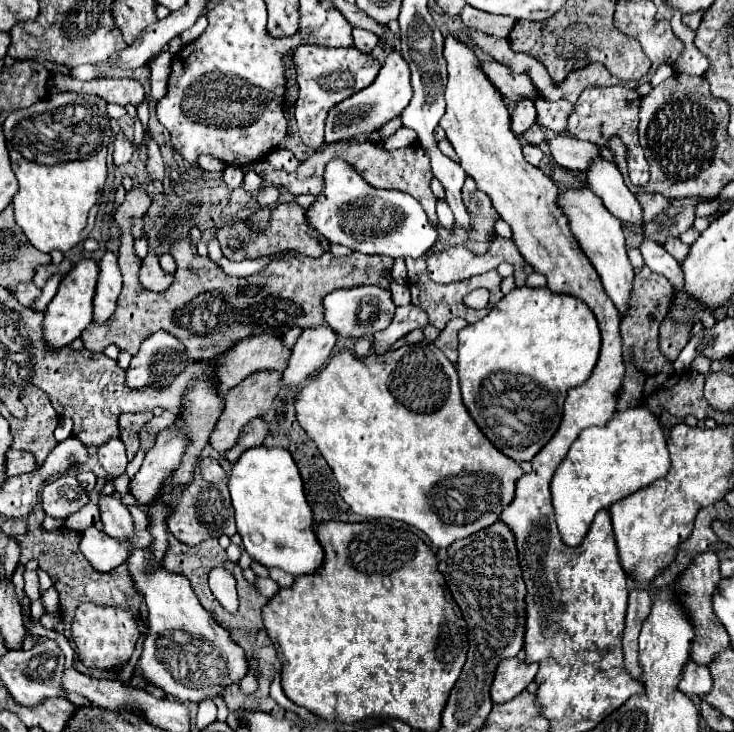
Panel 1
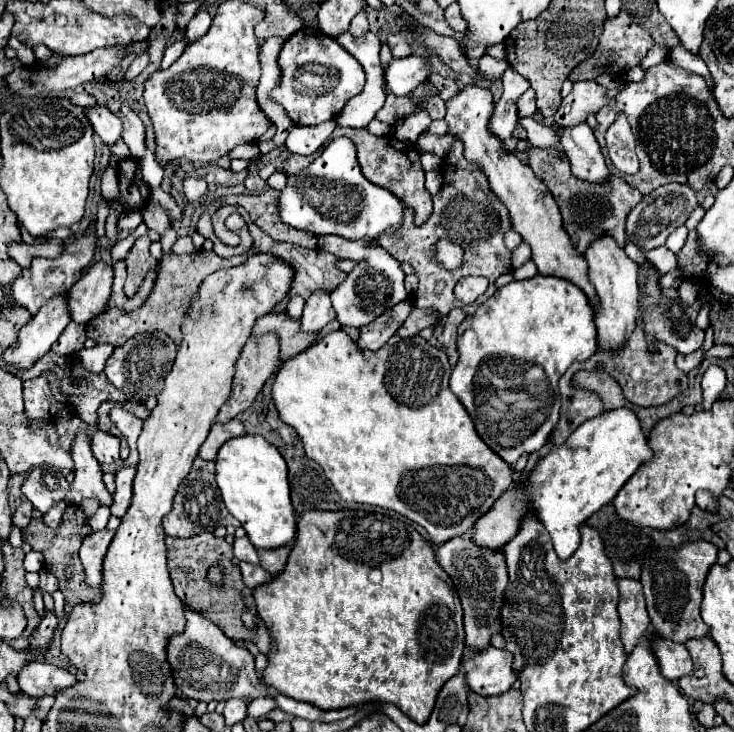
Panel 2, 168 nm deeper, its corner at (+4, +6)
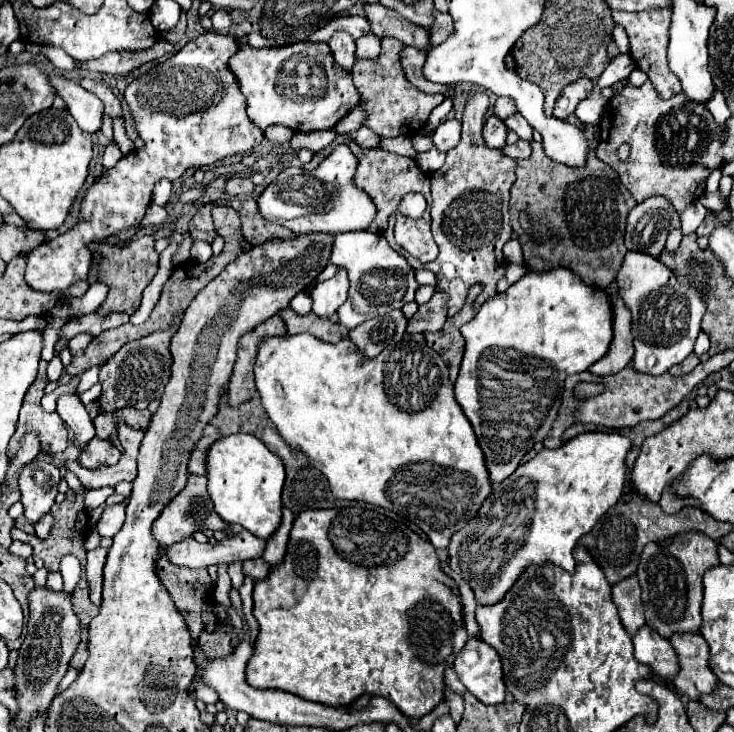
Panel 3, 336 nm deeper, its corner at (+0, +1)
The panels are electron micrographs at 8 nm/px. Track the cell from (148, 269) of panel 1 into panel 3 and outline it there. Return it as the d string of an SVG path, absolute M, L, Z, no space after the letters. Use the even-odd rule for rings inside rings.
M143 234L133 238L131 242L125 244L109 244L109 242L91 242L89 250L93 256L99 258L99 272L97 272L97 280L109 286L109 294L105 298L105 302L97 308L99 316L109 316L111 312L125 312L125 314L133 314L139 304L141 304L141 294L145 290L145 286L153 280L153 276L157 274L157 264L159 264L159 254L153 250L153 234Z

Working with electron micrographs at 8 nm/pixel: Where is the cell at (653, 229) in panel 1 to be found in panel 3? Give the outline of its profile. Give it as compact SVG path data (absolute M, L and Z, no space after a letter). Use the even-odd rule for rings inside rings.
M649 198L637 204L627 216L625 246L627 250L659 256L669 230L681 224L681 216L673 214L673 208L665 198Z

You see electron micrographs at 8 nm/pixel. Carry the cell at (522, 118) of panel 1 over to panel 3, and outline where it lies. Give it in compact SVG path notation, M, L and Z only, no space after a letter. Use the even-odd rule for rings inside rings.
M489 116L485 120L485 126L483 126L483 140L485 140L485 146L489 148L503 148L505 146L505 134L507 134L507 128L503 124L503 120L499 120L497 116Z

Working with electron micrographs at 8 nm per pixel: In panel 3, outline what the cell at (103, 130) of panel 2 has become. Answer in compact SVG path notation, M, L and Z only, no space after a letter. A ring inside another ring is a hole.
M49 74L49 84L55 90L57 96L61 96L67 104L69 114L75 118L75 122L81 126L81 130L95 134L101 128L101 116L103 116L103 104L97 96L87 92L77 82L61 76L61 74Z

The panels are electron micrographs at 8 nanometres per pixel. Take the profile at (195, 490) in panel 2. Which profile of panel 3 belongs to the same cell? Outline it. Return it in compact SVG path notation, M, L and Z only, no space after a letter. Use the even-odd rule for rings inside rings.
M189 474L185 488L161 510L159 518L153 522L151 534L153 538L161 544L161 546L169 546L171 542L181 542L181 538L193 536L195 530L207 530L207 532L215 532L215 530L223 530L227 524L217 518L215 510L209 506L209 498L205 498L205 476L193 476ZM205 512L205 514L203 514ZM201 514L205 516L205 520L201 518Z

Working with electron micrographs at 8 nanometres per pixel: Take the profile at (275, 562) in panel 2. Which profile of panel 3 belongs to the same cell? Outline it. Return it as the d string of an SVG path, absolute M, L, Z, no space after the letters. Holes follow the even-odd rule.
M283 506L283 516L281 516L281 524L279 528L273 532L273 536L267 540L267 548L263 554L263 560L269 562L271 566L277 566L283 556L285 556L285 548L287 548L287 540L289 540L289 530L293 526L293 514L289 508Z

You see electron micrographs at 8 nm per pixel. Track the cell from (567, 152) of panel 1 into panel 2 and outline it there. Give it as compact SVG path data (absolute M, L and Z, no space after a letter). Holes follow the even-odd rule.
M525 117L525 119L519 119L519 123L525 127L527 131L527 141L533 145L533 147L553 147L557 153L563 155L563 149L561 149L561 139L559 139L559 133L557 129L551 125L543 125L539 123L537 119L533 117Z

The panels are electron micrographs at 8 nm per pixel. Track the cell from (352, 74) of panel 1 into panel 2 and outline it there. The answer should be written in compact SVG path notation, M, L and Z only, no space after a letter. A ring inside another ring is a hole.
M303 27L293 33L279 53L283 77L271 97L279 101L295 125L319 125L339 115L345 103L363 91L365 71L351 53L319 29Z

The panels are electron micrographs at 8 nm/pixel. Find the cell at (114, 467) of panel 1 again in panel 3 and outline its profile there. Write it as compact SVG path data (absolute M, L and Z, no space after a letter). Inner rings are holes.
M93 438L79 454L77 462L85 468L99 468L99 466L111 466L111 464L117 464L121 458L119 450L107 442L107 440L99 440L99 438Z

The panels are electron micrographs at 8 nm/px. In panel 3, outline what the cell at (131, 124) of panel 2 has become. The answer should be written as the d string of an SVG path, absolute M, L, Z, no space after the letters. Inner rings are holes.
M81 78L79 80L81 86L85 86L85 90L93 92L105 106L105 112L109 112L109 116L121 116L121 104L117 100L117 96L103 84L95 82L95 80L89 80L89 78Z

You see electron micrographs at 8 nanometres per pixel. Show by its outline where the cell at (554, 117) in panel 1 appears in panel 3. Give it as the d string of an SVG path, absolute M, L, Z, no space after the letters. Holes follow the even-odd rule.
M497 98L495 100L495 104L493 104L493 114L497 116L497 118L507 118L509 114L515 114L517 112L517 108L513 106L513 100L511 98Z

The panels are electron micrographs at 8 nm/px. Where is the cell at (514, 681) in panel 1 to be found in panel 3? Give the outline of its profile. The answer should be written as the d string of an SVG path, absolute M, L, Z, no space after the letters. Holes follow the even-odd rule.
M469 638L453 664L459 680L475 698L485 704L505 700L501 658L489 644Z

